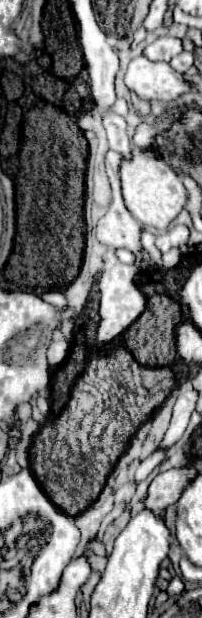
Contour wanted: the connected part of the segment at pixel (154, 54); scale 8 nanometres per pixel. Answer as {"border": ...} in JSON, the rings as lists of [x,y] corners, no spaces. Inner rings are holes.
{"border":[[[161,36],[155,42],[151,42],[149,46],[145,46],[145,50],[143,50],[143,54],[147,58],[165,60],[165,62],[169,62],[179,52],[183,52],[183,42],[181,42],[181,38],[175,38],[175,36]]]}

